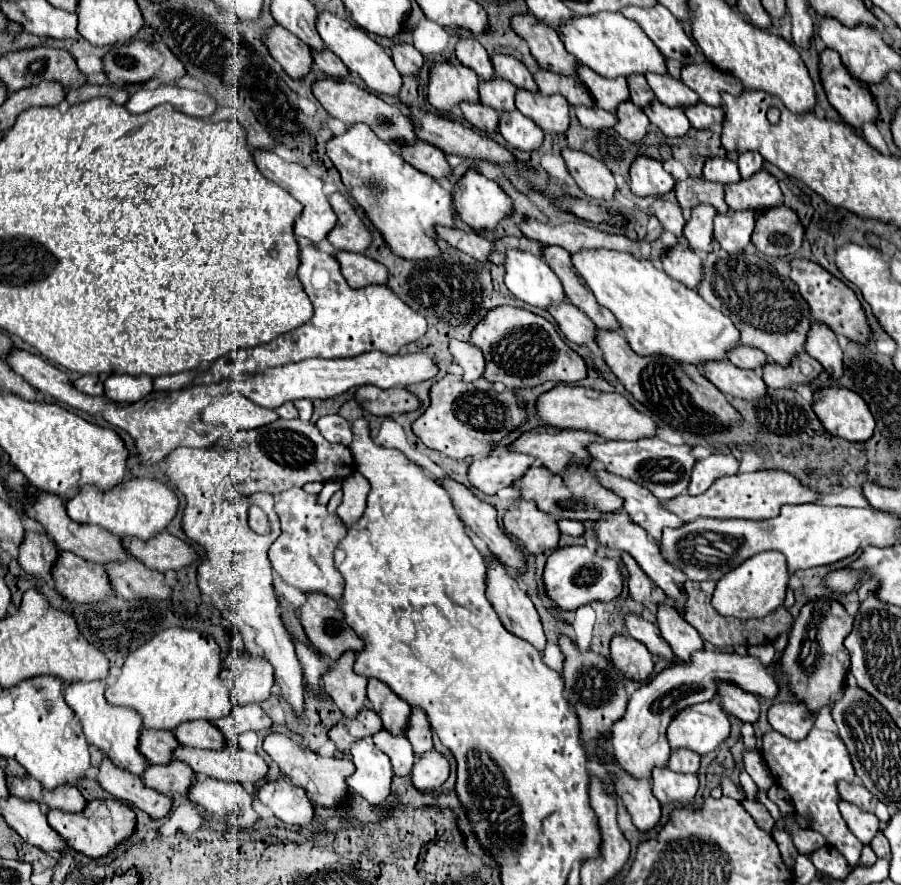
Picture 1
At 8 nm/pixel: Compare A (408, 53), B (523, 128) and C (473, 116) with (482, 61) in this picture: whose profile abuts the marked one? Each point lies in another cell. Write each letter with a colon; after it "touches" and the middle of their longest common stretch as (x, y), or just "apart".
A: apart
B: apart
C: apart

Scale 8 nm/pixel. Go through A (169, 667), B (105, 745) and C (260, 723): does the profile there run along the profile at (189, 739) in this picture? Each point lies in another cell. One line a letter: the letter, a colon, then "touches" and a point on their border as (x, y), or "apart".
A: touches (191, 722)
B: apart
C: touches (221, 731)

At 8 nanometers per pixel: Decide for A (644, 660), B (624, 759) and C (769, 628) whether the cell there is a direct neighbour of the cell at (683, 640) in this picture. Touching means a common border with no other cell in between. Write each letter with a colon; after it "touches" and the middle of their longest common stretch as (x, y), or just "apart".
A: apart
B: touches (691, 656)
C: touches (693, 627)

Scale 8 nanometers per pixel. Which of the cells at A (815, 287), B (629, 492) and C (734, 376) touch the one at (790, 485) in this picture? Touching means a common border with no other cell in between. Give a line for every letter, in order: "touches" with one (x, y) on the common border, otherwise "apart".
A: apart
B: touches (672, 512)
C: apart

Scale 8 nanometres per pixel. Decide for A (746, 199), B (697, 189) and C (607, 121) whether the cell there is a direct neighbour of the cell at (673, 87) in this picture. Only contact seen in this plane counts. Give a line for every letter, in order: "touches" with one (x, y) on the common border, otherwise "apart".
A: apart
B: apart
C: apart

